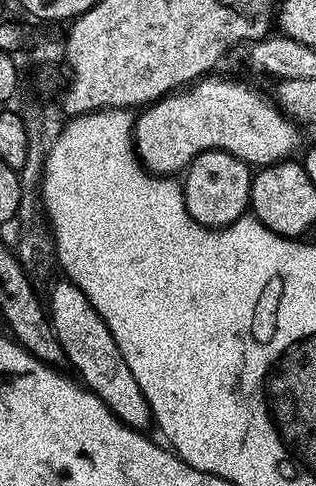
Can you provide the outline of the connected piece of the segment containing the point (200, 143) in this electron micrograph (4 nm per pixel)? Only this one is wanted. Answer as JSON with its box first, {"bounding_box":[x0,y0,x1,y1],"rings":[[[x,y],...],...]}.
{"bounding_box":[133,77,299,177],"rings":[[[203,77],[193,85],[149,104],[137,116],[133,133],[134,146],[147,171],[163,177],[177,176],[177,171],[178,174],[185,172],[190,162],[205,151],[227,151],[251,165],[280,163],[293,156],[290,154],[298,147],[299,128],[293,119],[287,119],[282,114],[273,98],[265,99],[256,88],[246,83],[237,83],[234,79],[210,78],[214,77]]]}

